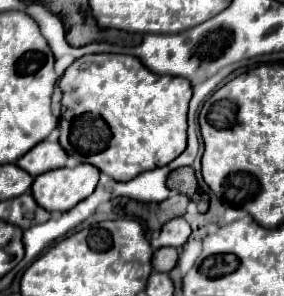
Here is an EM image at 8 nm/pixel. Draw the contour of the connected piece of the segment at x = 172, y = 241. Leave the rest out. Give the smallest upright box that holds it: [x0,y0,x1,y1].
[152,217,190,249]

